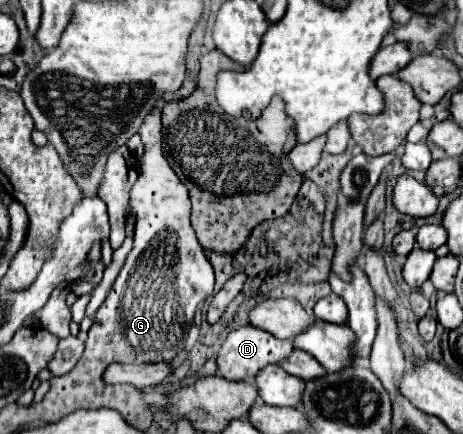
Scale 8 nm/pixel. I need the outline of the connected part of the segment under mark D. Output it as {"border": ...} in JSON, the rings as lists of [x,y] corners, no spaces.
{"border":[[[242,325],[236,327],[228,333],[226,341],[220,347],[218,353],[218,371],[224,379],[230,381],[244,381],[244,379],[252,379],[258,369],[262,369],[268,363],[278,363],[280,359],[284,359],[290,351],[292,351],[292,343],[290,341],[282,341],[276,339],[272,333],[264,331],[264,329],[256,329],[254,325]]]}

